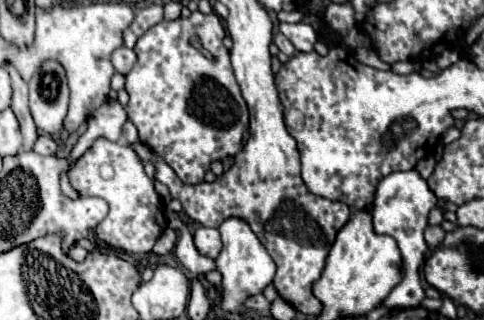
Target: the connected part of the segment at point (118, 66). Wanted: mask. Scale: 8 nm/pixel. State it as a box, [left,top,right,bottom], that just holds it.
[112,47,136,75]

